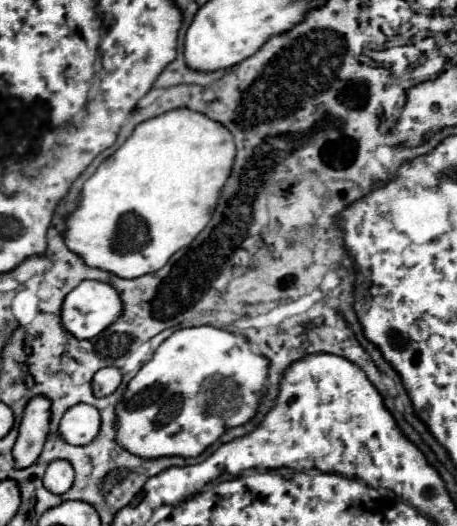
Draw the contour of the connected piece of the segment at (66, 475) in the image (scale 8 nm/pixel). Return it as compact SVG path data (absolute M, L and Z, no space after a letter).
M54 460L44 474L44 486L52 494L64 494L72 488L72 484L74 484L72 464L66 462L66 460Z

